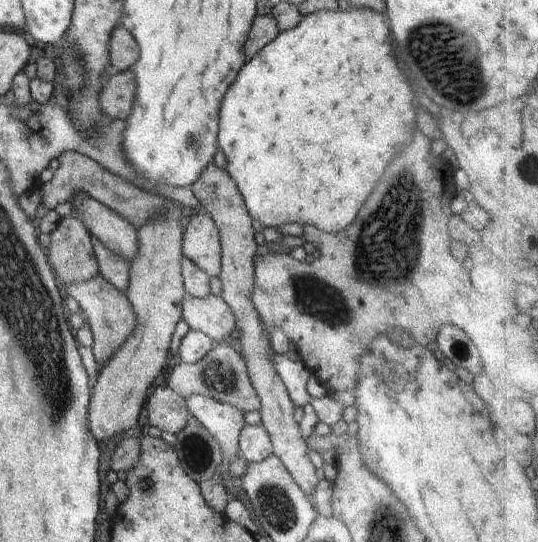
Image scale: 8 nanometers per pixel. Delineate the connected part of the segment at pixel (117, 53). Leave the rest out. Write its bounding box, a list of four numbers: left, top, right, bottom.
[109,23,139,71]

